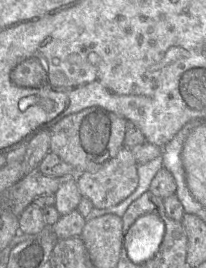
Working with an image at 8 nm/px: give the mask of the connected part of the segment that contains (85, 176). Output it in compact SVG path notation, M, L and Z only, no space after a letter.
M122 147L118 154L94 172L84 172L76 176L82 197L89 199L96 209L117 206L127 199L138 187L137 161L132 150Z

